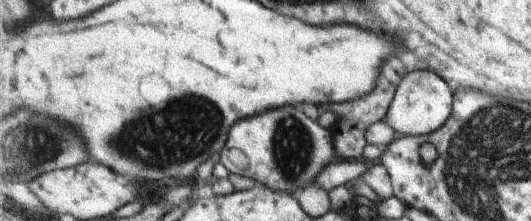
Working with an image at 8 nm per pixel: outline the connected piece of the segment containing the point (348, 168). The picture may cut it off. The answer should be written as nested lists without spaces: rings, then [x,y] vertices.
[[[341,158],[330,163],[316,179],[316,184],[323,187],[328,193],[336,187],[346,185],[350,181],[356,181],[368,171],[368,165],[364,161],[345,161]]]

